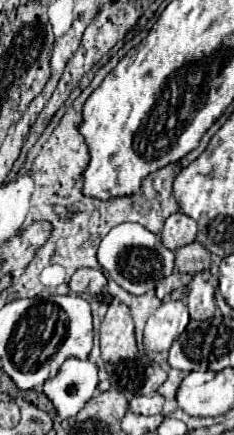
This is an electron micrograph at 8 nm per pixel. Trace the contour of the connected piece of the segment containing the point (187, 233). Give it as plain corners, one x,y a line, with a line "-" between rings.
173,213
165,221
165,227
161,231
161,241
167,249
175,251
183,245
193,243
195,235
197,235
197,223
183,213

